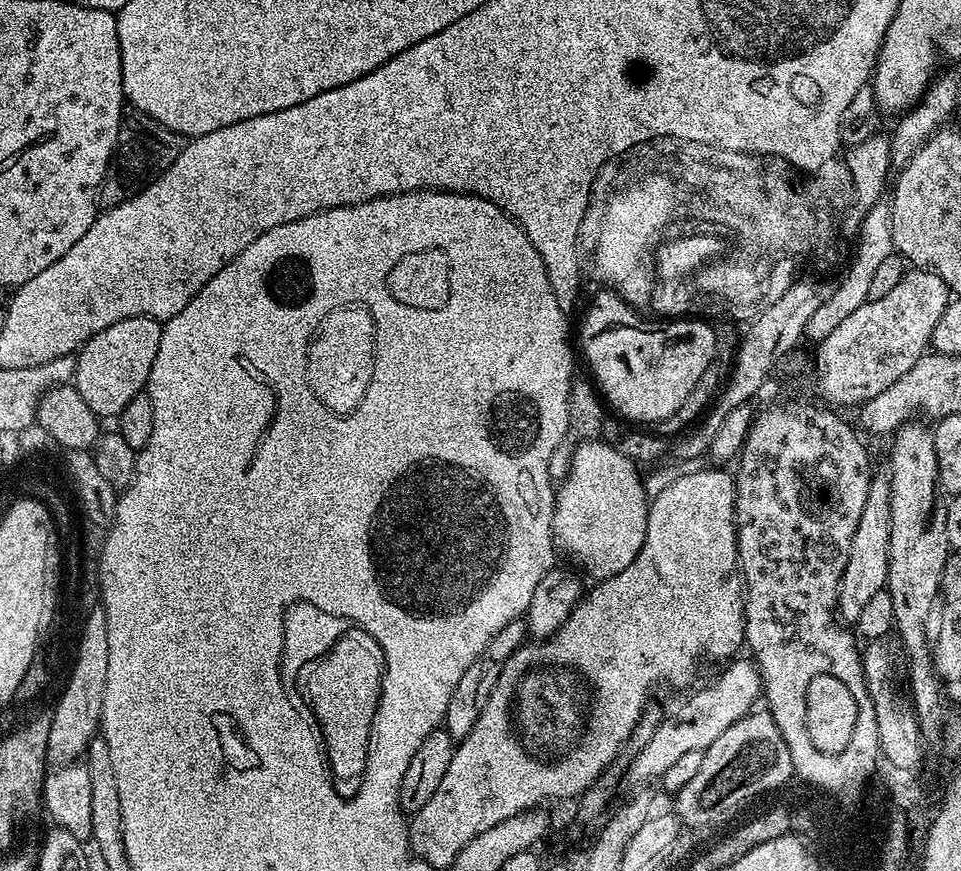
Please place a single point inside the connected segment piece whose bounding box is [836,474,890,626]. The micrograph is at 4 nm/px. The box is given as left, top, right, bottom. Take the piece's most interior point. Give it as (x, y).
(866, 574)

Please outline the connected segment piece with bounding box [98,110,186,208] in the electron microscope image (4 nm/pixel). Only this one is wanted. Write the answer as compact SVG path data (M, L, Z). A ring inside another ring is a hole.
M129 111L118 130L116 149L112 151L112 161L108 163L108 172L98 193L99 203L104 208L112 208L142 191L172 165L178 154L182 154L185 143L185 137L162 126L144 112Z

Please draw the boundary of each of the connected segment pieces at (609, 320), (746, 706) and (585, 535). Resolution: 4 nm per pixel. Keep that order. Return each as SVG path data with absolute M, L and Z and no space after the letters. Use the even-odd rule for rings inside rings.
M611 290L597 293L580 324L580 344L592 367L591 375L611 411L613 408L613 413L621 412L626 419L637 420L640 426L655 426L662 418L670 418L670 414L682 406L682 401L690 395L690 390L694 390L698 378L702 378L702 373L717 359L717 329L700 318L672 318L667 322L657 322L645 318Z
M736 658L731 661L732 664L729 666L728 669L725 670L724 673L720 676L720 681L717 682L717 684L708 684L705 686L705 688L700 688L697 690L696 693L693 694L692 697L689 698L688 701L685 702L684 705L681 706L680 709L677 710L676 713L673 714L673 716L665 715L663 719L661 719L660 724L656 729L654 730L654 734L650 738L650 742L646 742L646 746L642 746L636 753L636 757L632 760L632 765L628 768L628 776L630 779L633 780L633 785L640 786L643 785L645 782L652 782L648 780L656 780L659 781L661 778L664 777L666 774L666 770L670 770L670 766L673 765L675 761L677 761L678 758L682 758L682 754L688 754L690 750L698 750L699 752L703 752L704 749L709 748L711 744L714 742L718 742L718 737L726 731L727 728L730 727L734 722L738 722L740 719L742 719L744 716L748 715L749 712L753 711L754 705L752 704L755 702L755 700L759 701L762 696L762 681L760 679L760 670L756 667L755 663L751 659L745 658L745 660L740 660L741 658Z
M599 439L581 441L574 449L568 476L557 489L551 518L552 544L557 553L566 554L596 580L608 579L626 570L626 566L638 558L638 550L642 550L650 499L644 490L644 480L639 470L637 462L620 452L619 447L610 446Z

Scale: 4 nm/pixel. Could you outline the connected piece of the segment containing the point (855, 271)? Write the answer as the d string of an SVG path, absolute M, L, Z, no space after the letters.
M884 200L876 203L871 207L860 221L856 234L856 250L851 258L846 270L843 272L840 280L835 283L836 288L830 296L830 300L821 305L815 311L813 317L807 323L805 337L814 339L814 342L824 340L835 326L847 317L854 314L859 306L862 306L868 300L871 279L874 278L875 271L878 270L883 259L893 255L895 248L893 246L893 236L890 230L890 214L892 213L891 205Z

